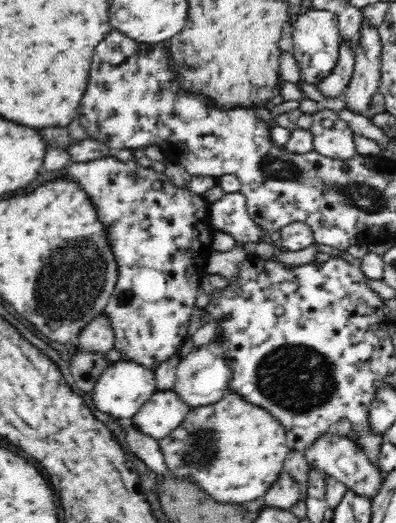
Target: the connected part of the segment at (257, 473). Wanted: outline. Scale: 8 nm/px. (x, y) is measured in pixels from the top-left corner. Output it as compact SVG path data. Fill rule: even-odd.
M231 391L227 395L224 395L223 399L220 399L218 403L193 408L187 413L185 419L179 424L179 427L176 427L169 435L167 435L167 437L160 439L158 442L159 447L161 448L161 453L163 454L163 459L165 460L165 464L167 464L167 468L169 468L169 473L171 475L179 479L187 480L187 482L193 482L195 486L199 486L199 489L211 496L215 502L225 505L245 505L246 502L250 502L265 494L268 489L271 489L271 486L283 473L284 461L290 453L290 448L287 447L285 428L279 423L279 420L275 419L275 417L273 417L267 410L248 403L241 396Z

